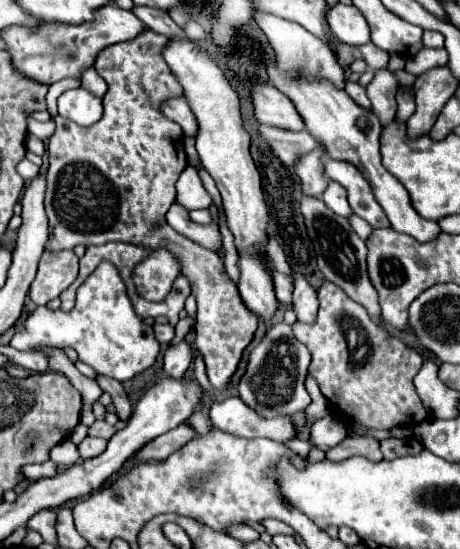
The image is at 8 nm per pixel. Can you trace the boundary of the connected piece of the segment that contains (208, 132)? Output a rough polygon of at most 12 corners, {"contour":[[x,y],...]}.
{"contour":[[192,41],[164,59],[198,119],[238,253],[266,245],[270,213],[240,101]]}

